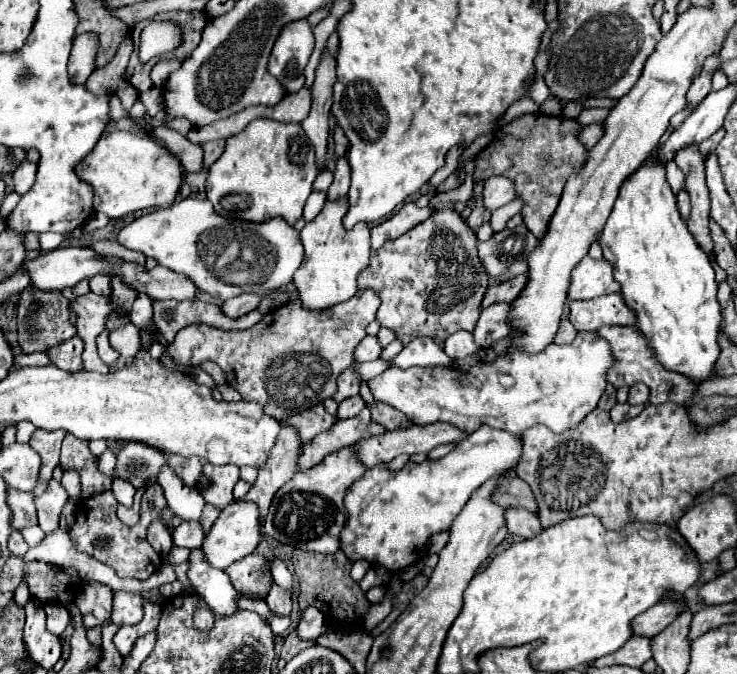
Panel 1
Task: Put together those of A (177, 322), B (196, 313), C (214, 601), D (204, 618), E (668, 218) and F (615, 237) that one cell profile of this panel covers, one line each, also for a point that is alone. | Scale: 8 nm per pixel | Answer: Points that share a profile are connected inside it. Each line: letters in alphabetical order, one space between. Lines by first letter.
A B
C
D
E F

